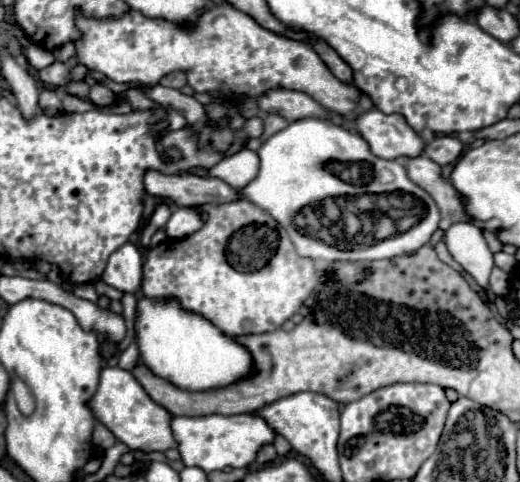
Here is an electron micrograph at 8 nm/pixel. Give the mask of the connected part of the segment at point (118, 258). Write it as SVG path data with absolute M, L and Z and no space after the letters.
M125 243L109 257L101 279L121 293L137 293L141 287L141 267L139 247L135 243Z

